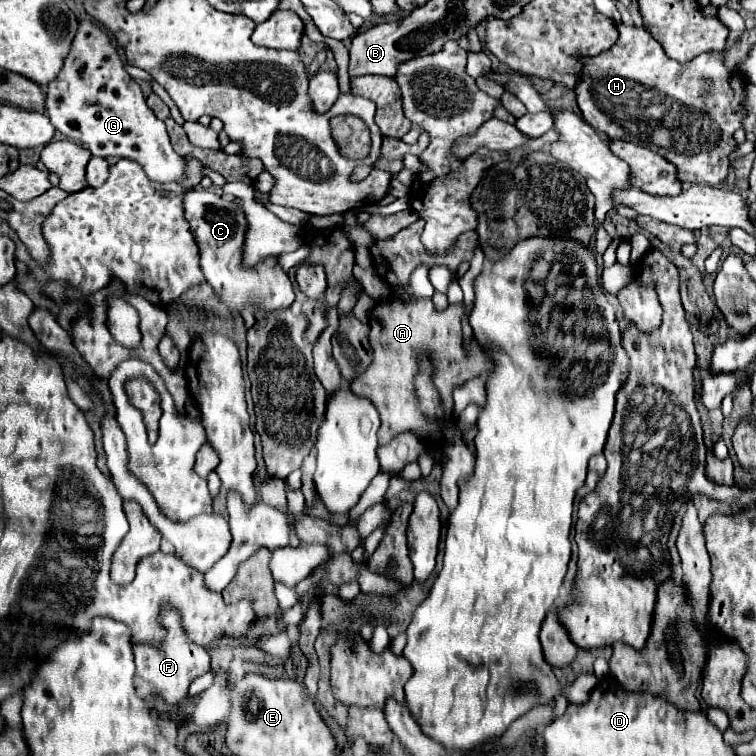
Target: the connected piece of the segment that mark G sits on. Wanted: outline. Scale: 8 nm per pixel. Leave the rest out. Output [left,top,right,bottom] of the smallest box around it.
[47,20,187,184]

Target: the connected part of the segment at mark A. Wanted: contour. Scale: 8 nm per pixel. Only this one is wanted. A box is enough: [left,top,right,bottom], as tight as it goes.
[351,298,491,444]

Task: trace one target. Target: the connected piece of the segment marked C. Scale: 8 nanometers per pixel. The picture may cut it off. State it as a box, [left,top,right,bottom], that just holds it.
[183,188,295,312]

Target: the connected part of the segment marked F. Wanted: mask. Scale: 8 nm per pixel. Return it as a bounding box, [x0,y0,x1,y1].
[135,610,209,704]

